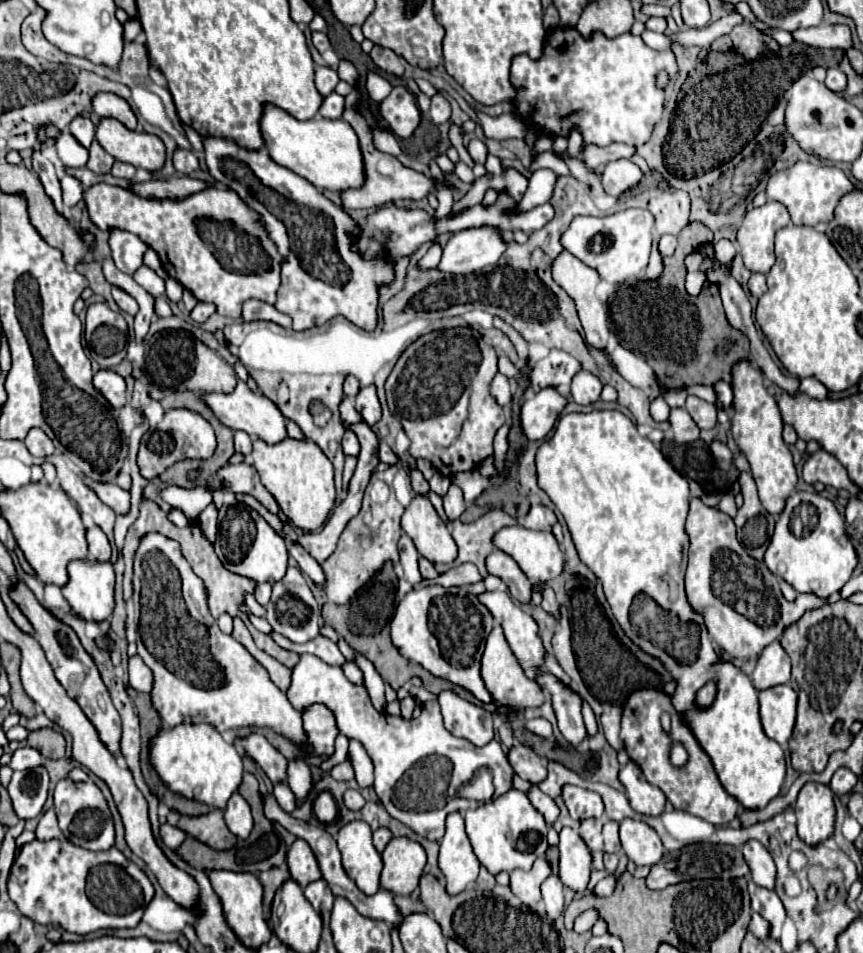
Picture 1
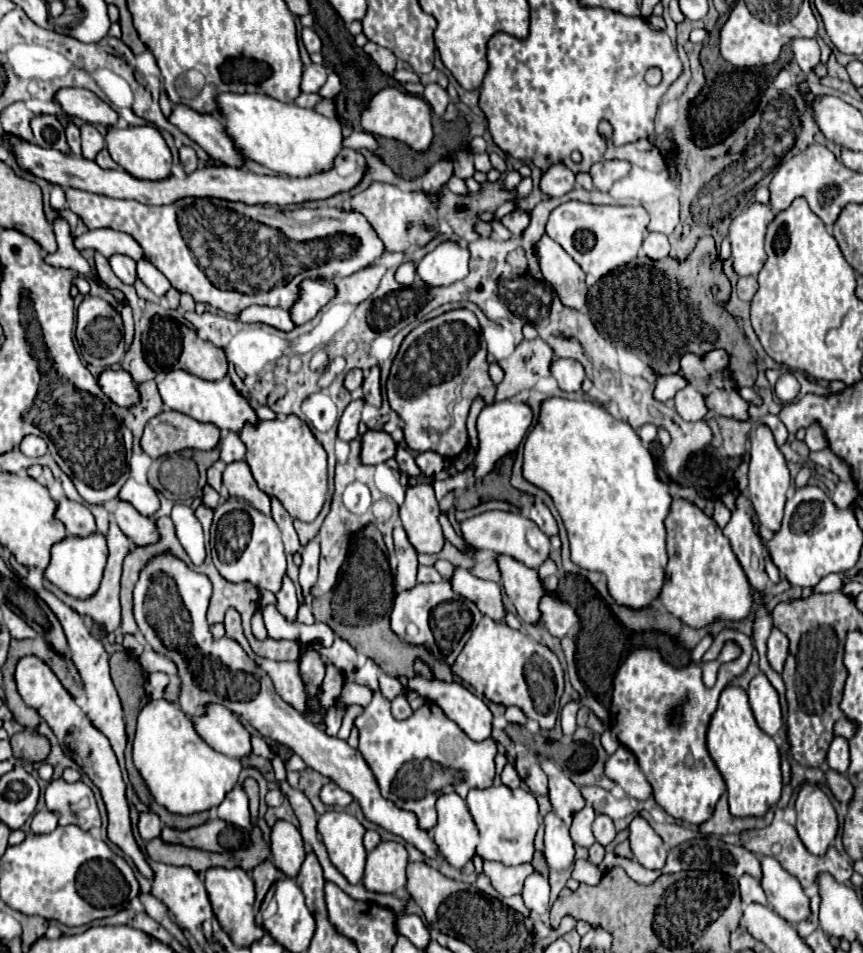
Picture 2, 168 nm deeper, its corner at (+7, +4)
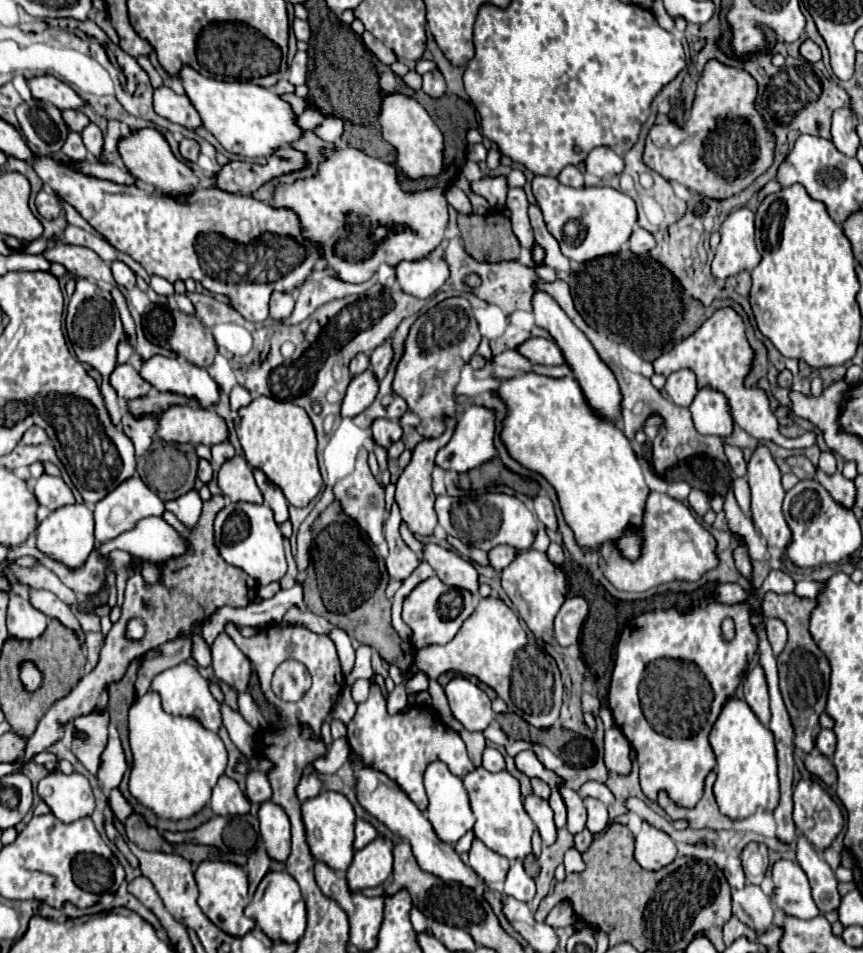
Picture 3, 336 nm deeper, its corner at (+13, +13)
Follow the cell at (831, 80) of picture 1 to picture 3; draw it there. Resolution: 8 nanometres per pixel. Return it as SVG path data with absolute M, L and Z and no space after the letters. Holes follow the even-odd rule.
M806 40L806 42L800 46L800 54L802 54L810 64L822 60L822 52L820 52L820 48L818 48L812 40Z

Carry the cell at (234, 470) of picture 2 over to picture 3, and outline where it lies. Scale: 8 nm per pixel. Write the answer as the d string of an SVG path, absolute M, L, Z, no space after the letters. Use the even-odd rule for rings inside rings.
M234 456L222 464L218 472L218 486L232 502L254 502L262 504L262 494L254 482L252 468L242 456Z

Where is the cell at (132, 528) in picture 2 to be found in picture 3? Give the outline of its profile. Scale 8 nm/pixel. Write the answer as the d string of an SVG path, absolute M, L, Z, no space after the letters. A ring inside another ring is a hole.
M146 516L146 520L138 520L130 532L122 532L122 536L106 542L104 552L126 550L136 558L160 564L172 556L184 554L184 544L186 542L176 534L176 530L162 518Z

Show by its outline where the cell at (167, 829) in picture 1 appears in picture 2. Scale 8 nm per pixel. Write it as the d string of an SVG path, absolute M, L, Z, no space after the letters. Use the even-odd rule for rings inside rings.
M140 813L138 831L144 841L150 841L152 837L160 837L160 829L162 829L162 823L154 813Z

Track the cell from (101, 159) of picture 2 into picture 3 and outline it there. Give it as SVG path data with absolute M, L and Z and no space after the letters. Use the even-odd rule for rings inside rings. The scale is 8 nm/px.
M88 124L82 130L82 140L84 140L84 146L90 154L94 154L96 158L102 156L102 152L104 152L104 134L96 124Z

